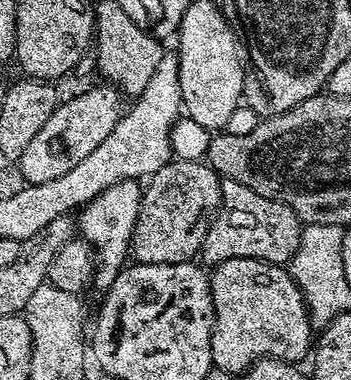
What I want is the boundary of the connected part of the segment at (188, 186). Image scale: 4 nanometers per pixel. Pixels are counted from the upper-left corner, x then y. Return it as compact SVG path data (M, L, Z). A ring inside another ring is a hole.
M174 159L145 180L142 204L130 238L130 255L148 265L189 263L202 250L209 209L222 201L222 179L209 163L197 159Z

